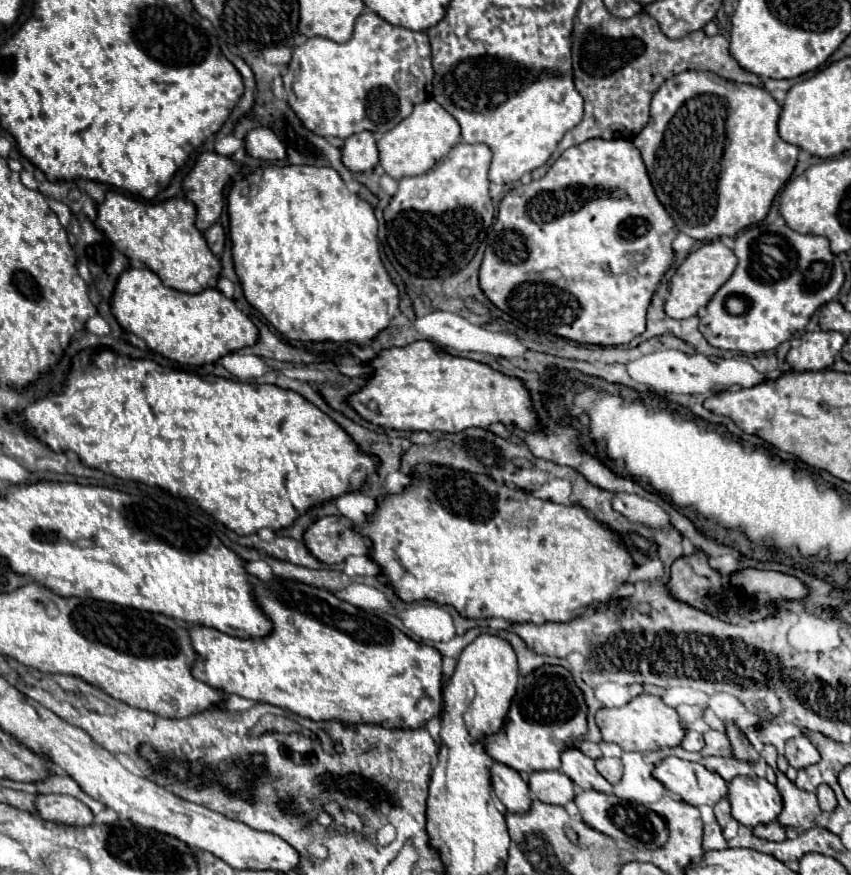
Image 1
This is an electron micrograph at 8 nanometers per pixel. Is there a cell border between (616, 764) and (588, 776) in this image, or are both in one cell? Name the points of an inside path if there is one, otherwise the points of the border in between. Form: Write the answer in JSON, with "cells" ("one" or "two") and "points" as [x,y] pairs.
{"cells":"two","points":[[595,761],[595,766],[597,767],[597,770],[601,772],[601,774],[605,776],[605,778],[609,780],[609,782],[614,786]]}

